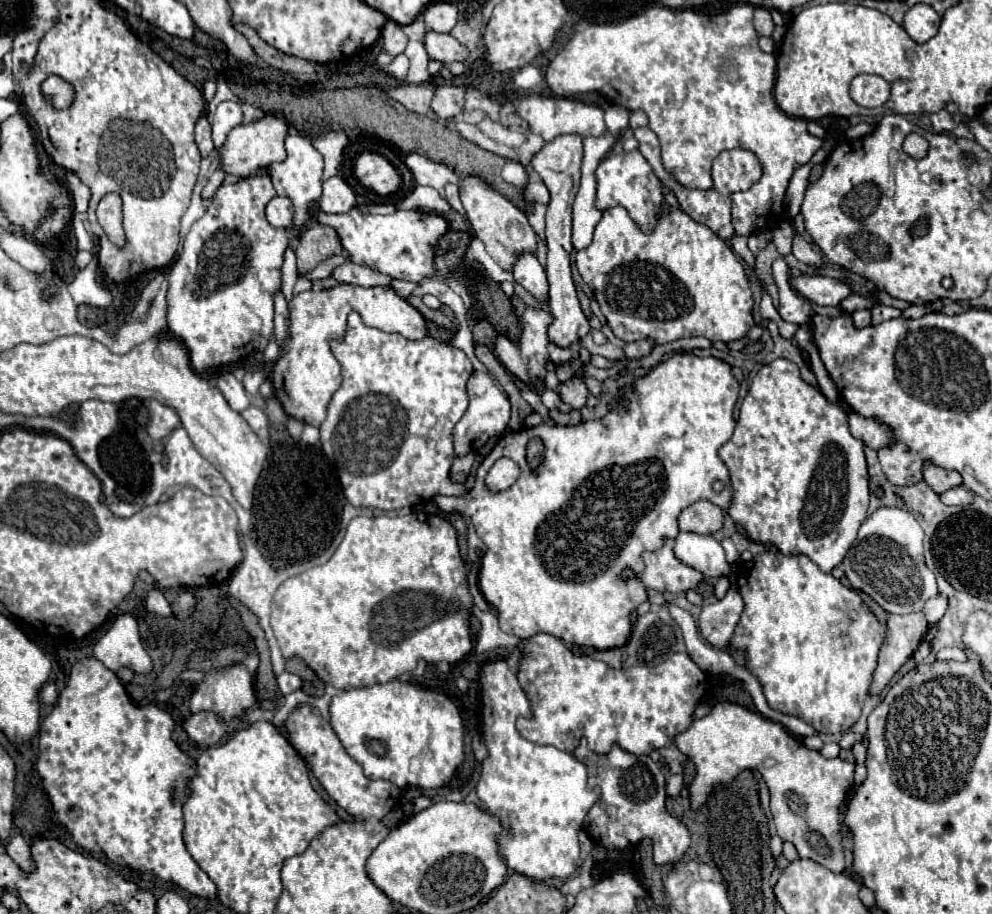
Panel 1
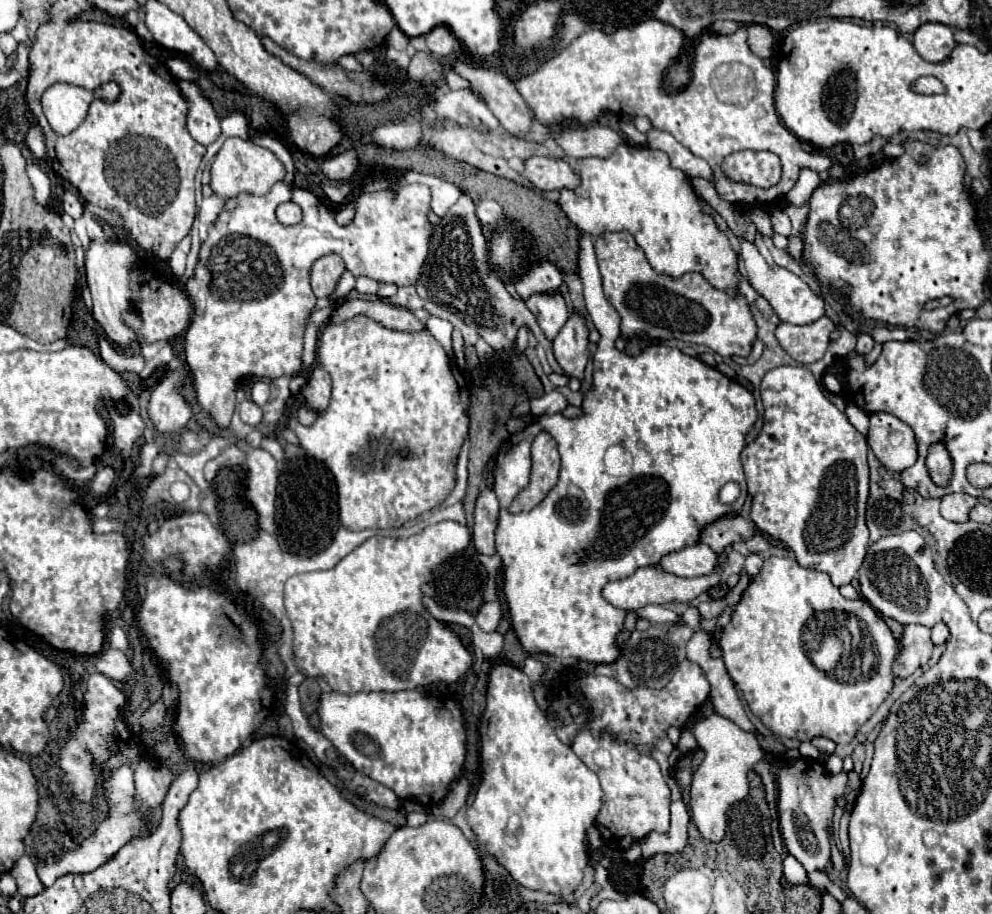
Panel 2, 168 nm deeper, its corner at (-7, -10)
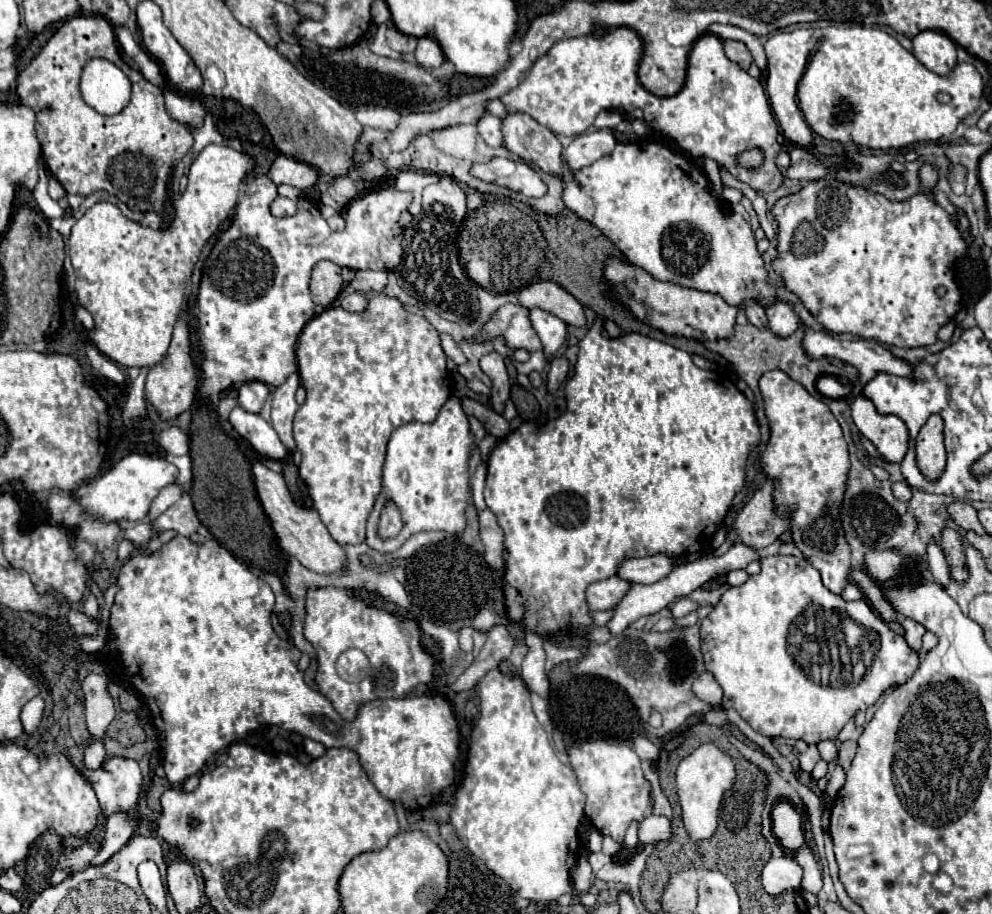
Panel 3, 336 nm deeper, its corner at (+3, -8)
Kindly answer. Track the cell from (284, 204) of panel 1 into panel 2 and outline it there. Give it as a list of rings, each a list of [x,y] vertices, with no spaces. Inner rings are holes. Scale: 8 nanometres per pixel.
[[[285,202],[277,208],[277,218],[281,224],[285,226],[293,226],[293,224],[299,224],[301,222],[301,208],[293,202]]]

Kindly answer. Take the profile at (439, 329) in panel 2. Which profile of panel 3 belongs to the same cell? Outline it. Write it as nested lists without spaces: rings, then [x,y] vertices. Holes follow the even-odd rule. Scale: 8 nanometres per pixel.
[[[441,334],[441,346],[443,346],[445,354],[447,354],[447,356],[457,364],[457,366],[461,366],[461,364],[465,364],[465,362],[467,362],[467,358],[463,356],[463,352],[461,352],[459,344],[457,344],[449,334]]]

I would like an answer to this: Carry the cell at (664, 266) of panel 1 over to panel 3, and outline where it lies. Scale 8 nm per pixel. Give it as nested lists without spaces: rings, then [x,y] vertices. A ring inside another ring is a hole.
[[[609,258],[605,262],[605,278],[613,286],[611,294],[617,300],[621,300],[625,306],[629,306],[629,310],[639,320],[667,334],[679,334],[695,340],[717,340],[717,338],[729,338],[733,334],[735,316],[739,308],[725,304],[721,296],[713,296],[709,292],[697,292],[669,282],[659,282],[653,276],[649,276],[645,270],[621,262],[617,258]]]

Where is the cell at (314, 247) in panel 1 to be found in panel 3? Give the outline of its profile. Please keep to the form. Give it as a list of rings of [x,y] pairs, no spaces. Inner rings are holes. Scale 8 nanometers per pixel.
[[[329,260],[319,262],[311,274],[311,296],[313,302],[327,308],[343,288],[341,268]]]

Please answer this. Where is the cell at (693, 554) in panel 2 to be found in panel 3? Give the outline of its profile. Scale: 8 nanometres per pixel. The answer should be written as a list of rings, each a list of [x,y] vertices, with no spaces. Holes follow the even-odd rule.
[[[655,554],[645,558],[629,558],[619,564],[619,578],[627,580],[629,584],[653,584],[665,578],[673,570],[675,558]]]

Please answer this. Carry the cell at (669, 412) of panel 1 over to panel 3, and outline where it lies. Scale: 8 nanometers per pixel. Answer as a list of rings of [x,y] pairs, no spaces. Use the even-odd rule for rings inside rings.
[[[597,316],[595,324],[587,330],[585,338],[581,340],[579,344],[579,358],[575,362],[575,374],[567,380],[565,384],[565,392],[567,392],[567,409],[563,416],[559,416],[557,420],[550,420],[543,426],[543,428],[537,428],[533,422],[525,422],[521,424],[515,432],[511,432],[505,440],[501,440],[495,450],[491,452],[489,456],[489,462],[487,462],[487,484],[485,484],[485,504],[491,512],[495,512],[497,516],[497,522],[499,526],[503,528],[505,532],[505,582],[503,582],[503,590],[505,590],[505,602],[507,602],[507,614],[513,622],[517,622],[519,626],[527,628],[527,630],[533,630],[541,636],[549,636],[549,634],[555,634],[559,630],[565,630],[565,628],[581,628],[581,630],[587,630],[591,628],[591,618],[589,618],[589,606],[585,602],[585,588],[591,584],[591,582],[597,582],[597,580],[603,580],[603,578],[611,578],[617,574],[617,566],[625,560],[625,558],[637,558],[637,556],[653,556],[653,554],[665,554],[665,556],[687,556],[687,554],[695,554],[695,552],[703,552],[707,546],[711,546],[711,540],[715,536],[715,532],[719,530],[719,526],[723,524],[723,518],[727,516],[729,508],[731,508],[731,502],[733,502],[733,496],[737,492],[743,490],[743,484],[745,484],[745,466],[747,466],[747,456],[751,454],[751,450],[761,442],[761,434],[759,434],[759,426],[757,426],[757,420],[755,420],[755,414],[753,414],[753,408],[751,408],[751,402],[737,390],[737,386],[719,376],[717,372],[709,372],[709,370],[703,370],[699,366],[693,364],[689,352],[685,350],[679,350],[679,348],[673,348],[671,344],[665,344],[665,342],[659,342],[659,340],[653,340],[649,336],[643,336],[643,334],[629,334],[629,336],[623,336],[623,338],[605,338],[601,336],[601,330],[603,330],[603,318]]]

